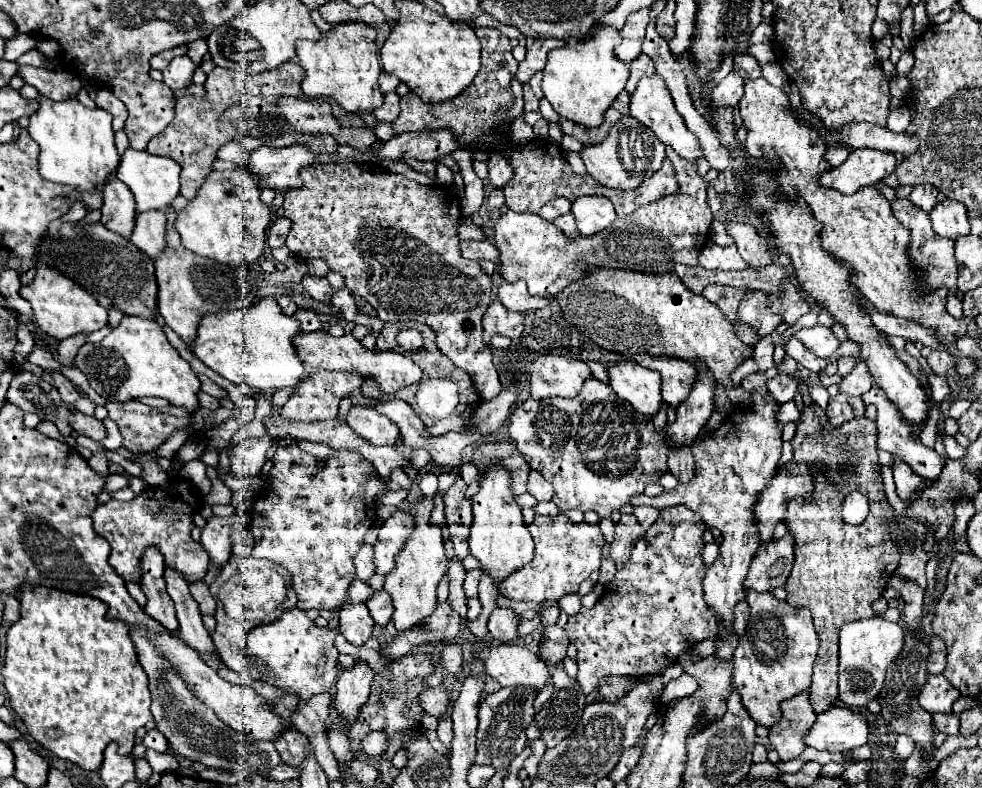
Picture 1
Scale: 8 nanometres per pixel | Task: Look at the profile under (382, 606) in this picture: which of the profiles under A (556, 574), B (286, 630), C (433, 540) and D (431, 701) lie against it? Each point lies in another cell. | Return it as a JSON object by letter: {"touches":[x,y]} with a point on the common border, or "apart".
{"A":"apart","B":"apart","C":{"touches":[391,601]},"D":"apart"}

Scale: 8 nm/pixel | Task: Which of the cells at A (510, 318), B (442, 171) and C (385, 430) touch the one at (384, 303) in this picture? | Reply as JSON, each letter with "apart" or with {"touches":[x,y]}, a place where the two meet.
{"A":{"touches":[482,325]},"B":{"touches":[443,185]},"C":"apart"}

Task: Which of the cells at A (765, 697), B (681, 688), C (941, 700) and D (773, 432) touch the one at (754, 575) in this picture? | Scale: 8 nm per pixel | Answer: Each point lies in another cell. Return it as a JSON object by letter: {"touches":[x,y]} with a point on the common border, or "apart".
{"A":{"touches":[758,591]},"B":"apart","C":"apart","D":{"touches":[749,568]}}

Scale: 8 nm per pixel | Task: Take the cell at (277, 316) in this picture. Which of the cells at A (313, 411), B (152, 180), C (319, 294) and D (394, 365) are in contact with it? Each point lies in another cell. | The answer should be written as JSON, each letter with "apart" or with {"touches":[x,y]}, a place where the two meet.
{"A":{"touches":[300,380]},"B":"apart","C":"apart","D":{"touches":[295,352]}}

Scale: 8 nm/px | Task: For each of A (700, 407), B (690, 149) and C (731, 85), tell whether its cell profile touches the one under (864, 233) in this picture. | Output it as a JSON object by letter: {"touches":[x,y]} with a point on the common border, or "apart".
{"A":"apart","B":"apart","C":{"touches":[743,91]}}

